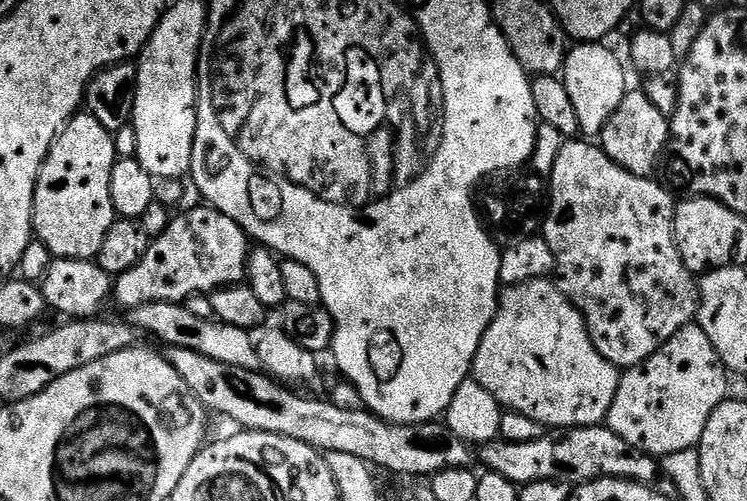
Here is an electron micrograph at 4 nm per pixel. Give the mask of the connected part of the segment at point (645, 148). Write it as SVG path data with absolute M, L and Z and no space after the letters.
M629 90L624 93L618 110L610 114L610 122L606 122L606 126L600 131L598 144L613 162L630 174L651 177L660 155L665 155L668 147L669 123L669 117L664 116L662 110L658 110L654 102L650 102L650 98L646 98L644 91Z

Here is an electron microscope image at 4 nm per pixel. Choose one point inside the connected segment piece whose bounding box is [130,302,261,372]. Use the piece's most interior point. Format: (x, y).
(171, 323)

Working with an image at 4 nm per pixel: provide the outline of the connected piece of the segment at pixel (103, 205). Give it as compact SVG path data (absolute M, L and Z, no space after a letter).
M77 114L61 128L56 136L55 142L52 143L52 149L48 151L48 156L44 159L42 170L38 174L38 182L36 183L36 193L34 194L34 206L32 207L32 230L35 239L41 240L45 246L52 251L53 257L62 260L90 260L95 261L96 255L102 250L102 242L106 239L106 230L110 230L110 226L117 220L117 214L114 210L114 202L110 198L110 174L114 170L118 159L114 150L114 142L112 141L113 133L106 130L106 126L102 126L102 122L98 122L98 118L94 118L91 114Z

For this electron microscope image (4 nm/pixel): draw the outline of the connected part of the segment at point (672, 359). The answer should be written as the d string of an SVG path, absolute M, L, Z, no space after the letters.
M696 322L690 323L678 330L678 334L674 334L674 338L667 340L658 351L650 354L650 358L635 364L621 375L612 393L606 427L618 434L618 438L630 442L630 446L638 446L638 450L657 458L678 454L678 450L696 448L706 430L706 422L710 422L710 414L718 410L722 401L729 399L728 378L730 372L720 360L718 350L707 338L706 331Z

